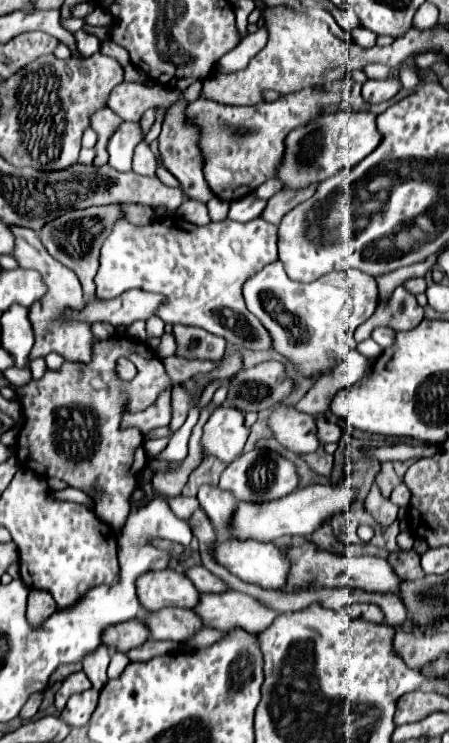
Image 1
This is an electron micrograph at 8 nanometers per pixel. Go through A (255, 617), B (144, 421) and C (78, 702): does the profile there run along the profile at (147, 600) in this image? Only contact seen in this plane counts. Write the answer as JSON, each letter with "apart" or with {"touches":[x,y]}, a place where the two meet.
{"A":{"touches":[198,602]},"B":"apart","C":"apart"}

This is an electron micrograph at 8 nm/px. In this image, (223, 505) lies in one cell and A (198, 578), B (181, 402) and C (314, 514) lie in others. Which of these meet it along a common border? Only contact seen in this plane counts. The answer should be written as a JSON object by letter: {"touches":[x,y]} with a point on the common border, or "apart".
{"A":"apart","B":"apart","C":{"touches":[230,518]}}

